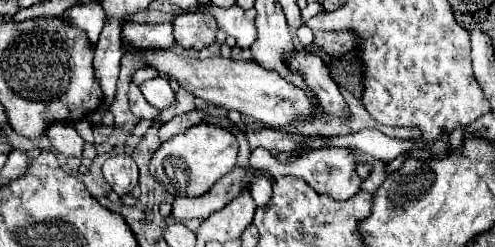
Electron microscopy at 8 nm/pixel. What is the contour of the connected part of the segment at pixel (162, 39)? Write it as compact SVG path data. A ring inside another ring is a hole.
M126 21L122 27L122 49L124 53L128 53L126 49L132 47L134 51L146 51L146 49L166 49L174 45L174 37L172 37L172 25L170 23L160 23L160 25L150 25L150 23L134 23L134 21Z

